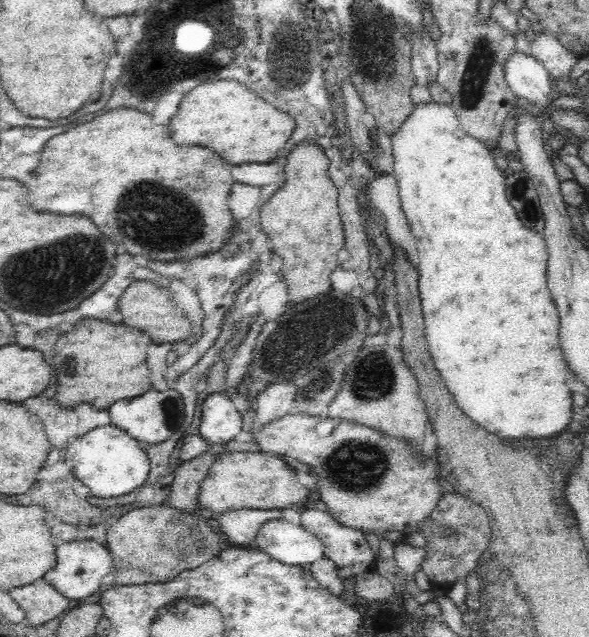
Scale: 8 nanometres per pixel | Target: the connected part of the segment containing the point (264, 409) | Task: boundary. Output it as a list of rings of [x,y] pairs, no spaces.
[[[275,383],[265,388],[255,401],[255,411],[261,427],[293,412],[294,383]]]

